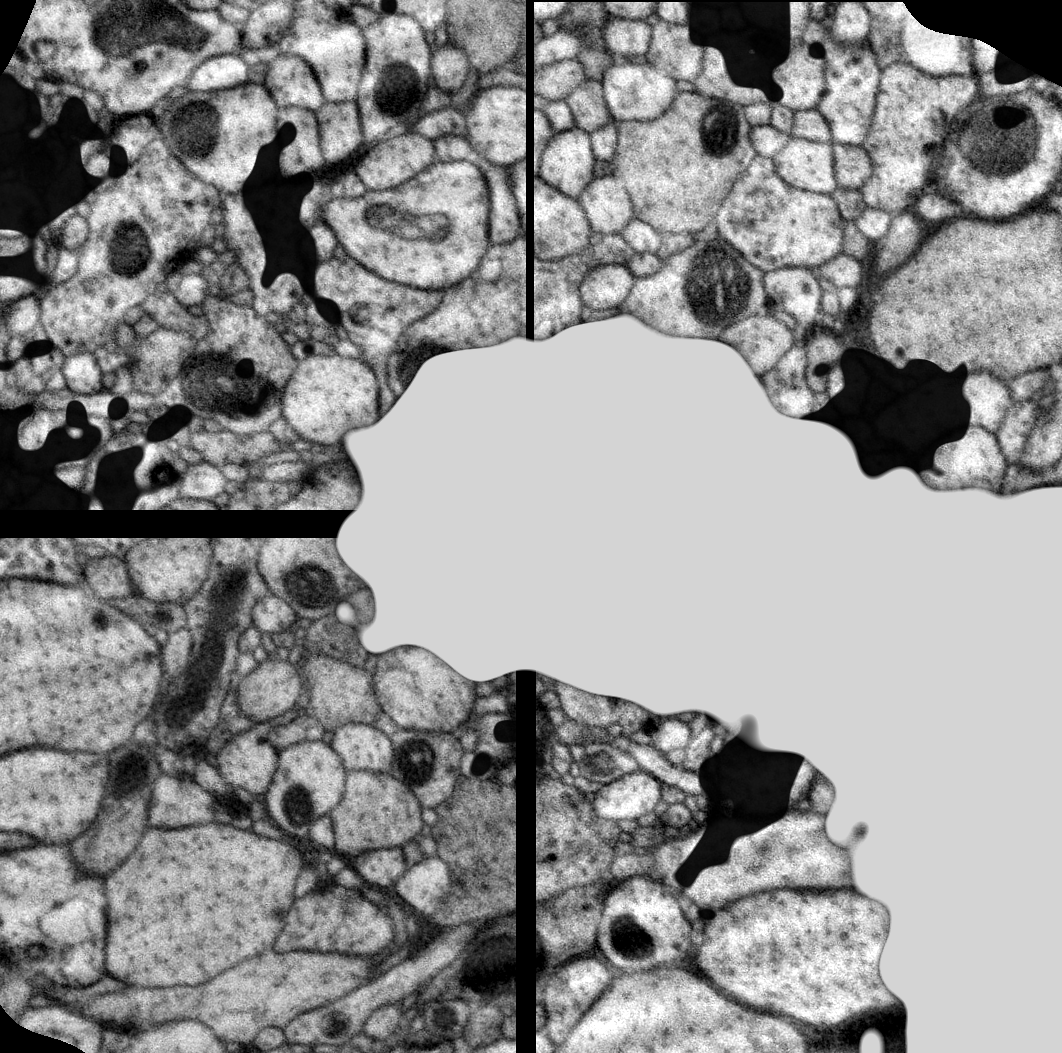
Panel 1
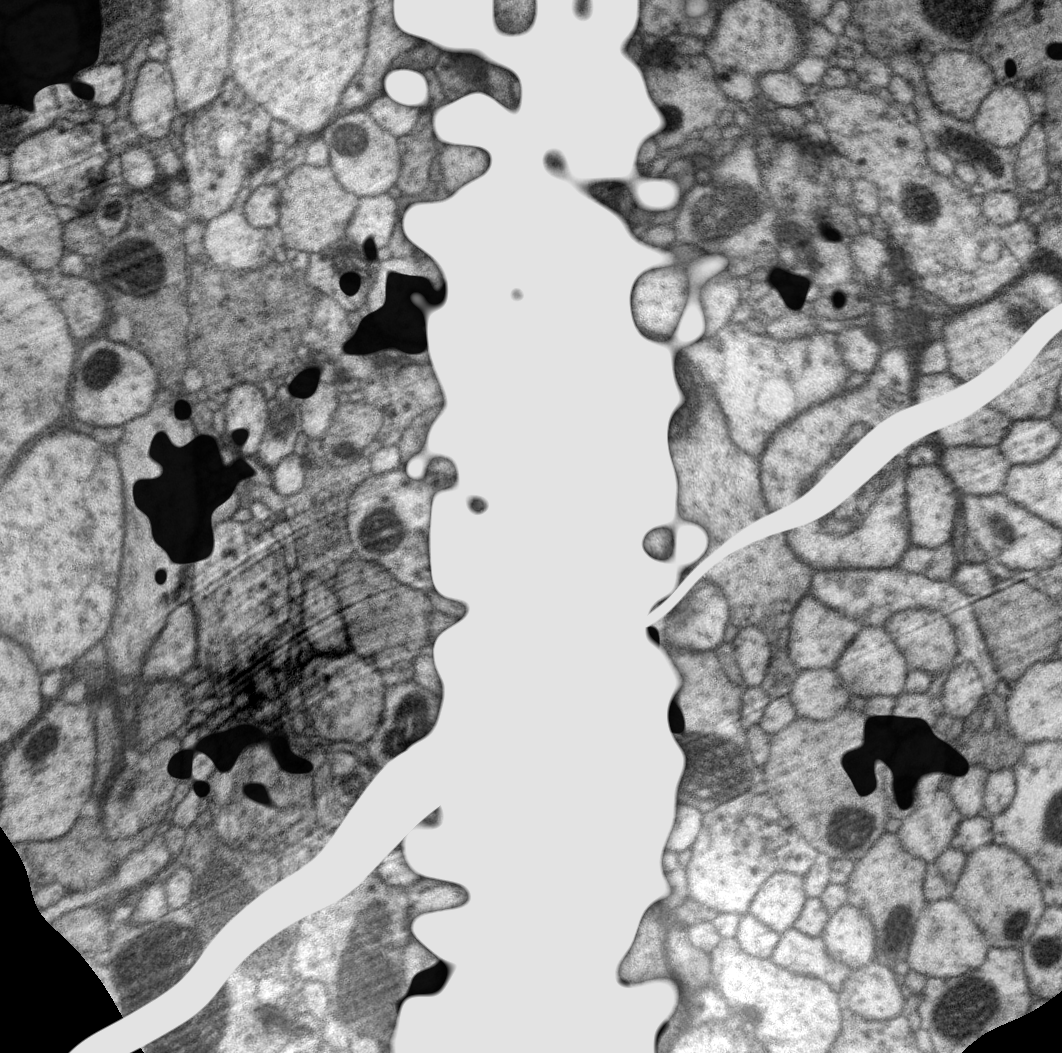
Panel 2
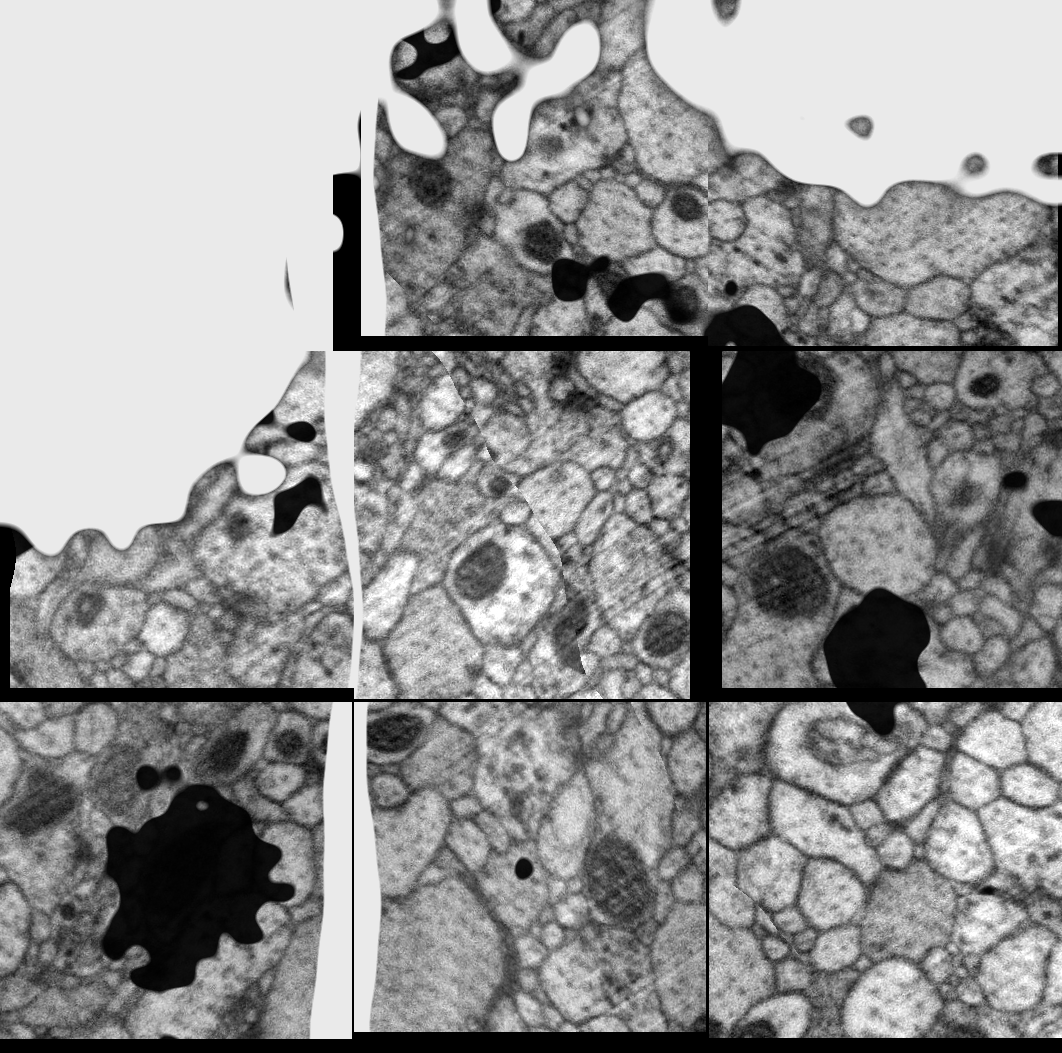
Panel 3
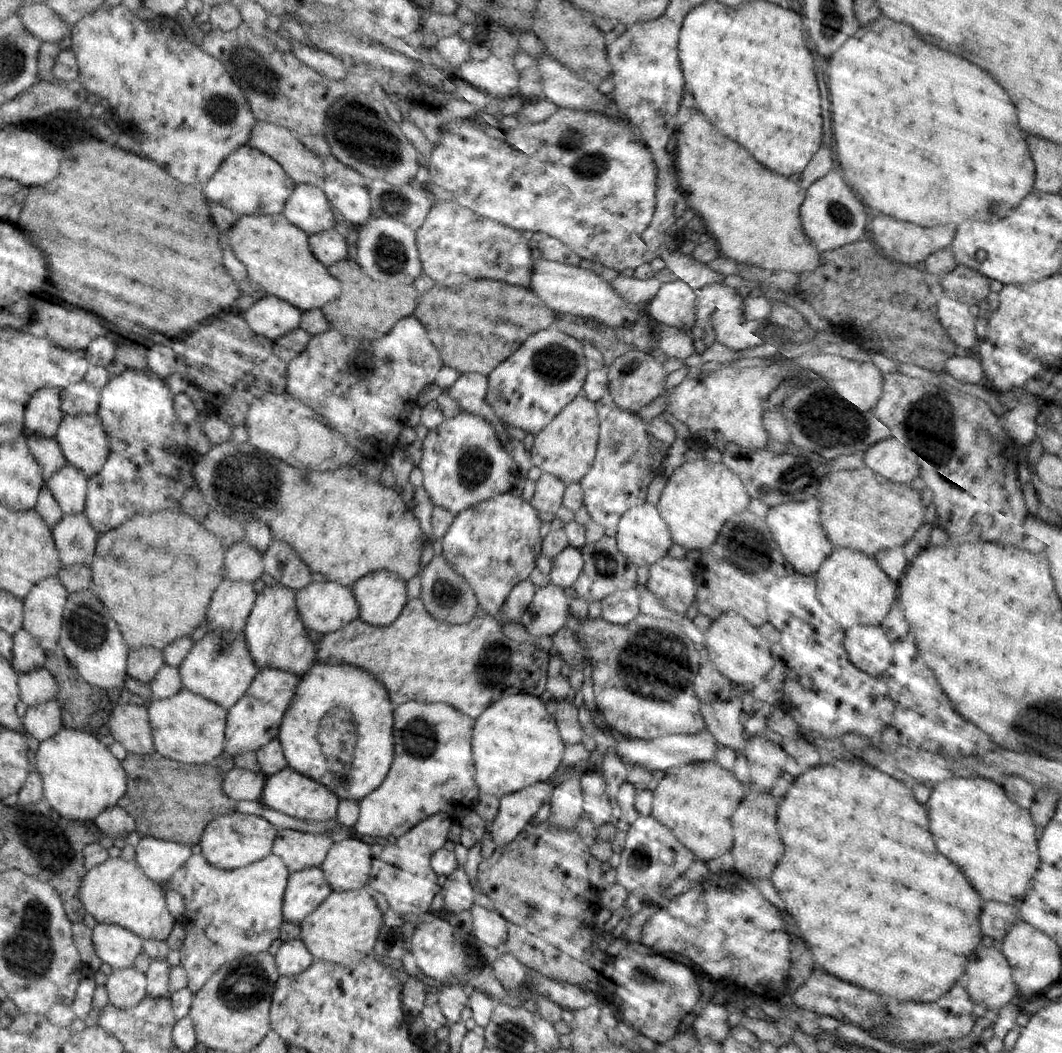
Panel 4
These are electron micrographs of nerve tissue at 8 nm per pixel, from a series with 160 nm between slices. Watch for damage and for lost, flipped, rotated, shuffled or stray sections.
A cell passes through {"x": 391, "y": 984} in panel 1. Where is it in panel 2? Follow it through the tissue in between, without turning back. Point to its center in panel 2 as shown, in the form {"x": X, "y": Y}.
{"x": 152, "y": 107}

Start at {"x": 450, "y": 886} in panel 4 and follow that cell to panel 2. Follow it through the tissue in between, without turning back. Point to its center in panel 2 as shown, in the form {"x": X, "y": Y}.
{"x": 870, "y": 253}

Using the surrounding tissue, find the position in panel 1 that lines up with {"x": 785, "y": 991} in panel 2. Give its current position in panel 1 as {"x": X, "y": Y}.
{"x": 893, "y": 128}

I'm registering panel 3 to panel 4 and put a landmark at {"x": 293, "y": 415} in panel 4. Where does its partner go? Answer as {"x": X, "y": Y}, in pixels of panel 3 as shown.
{"x": 551, "y": 834}

